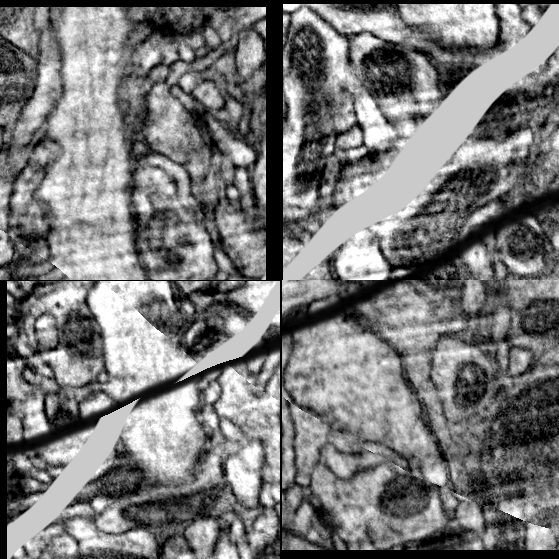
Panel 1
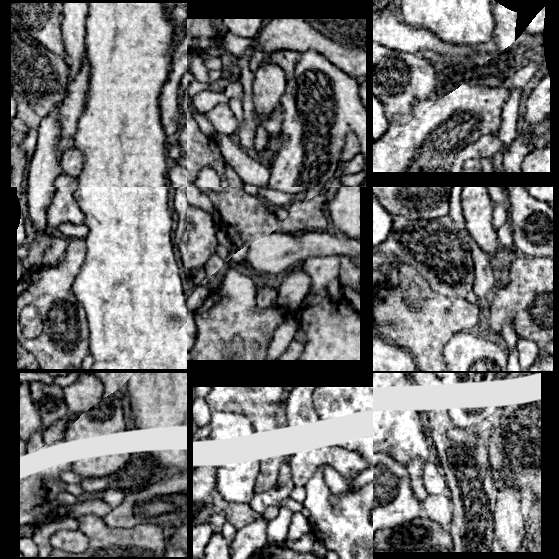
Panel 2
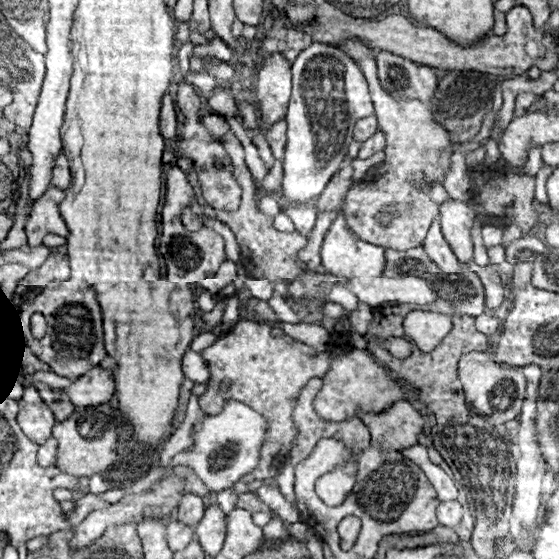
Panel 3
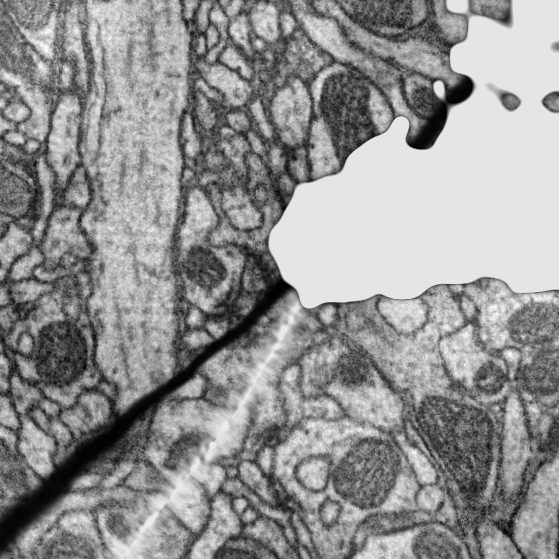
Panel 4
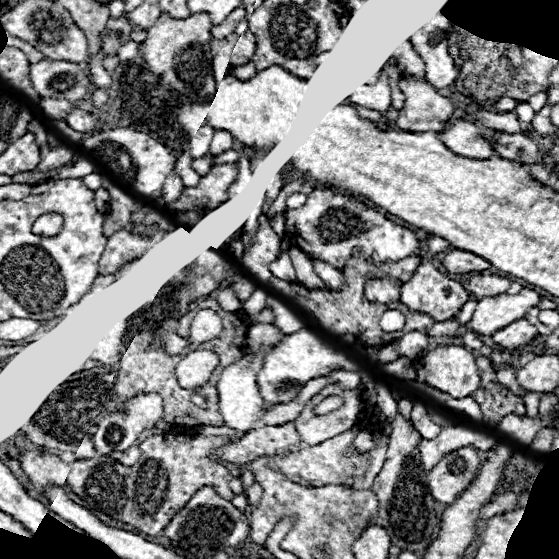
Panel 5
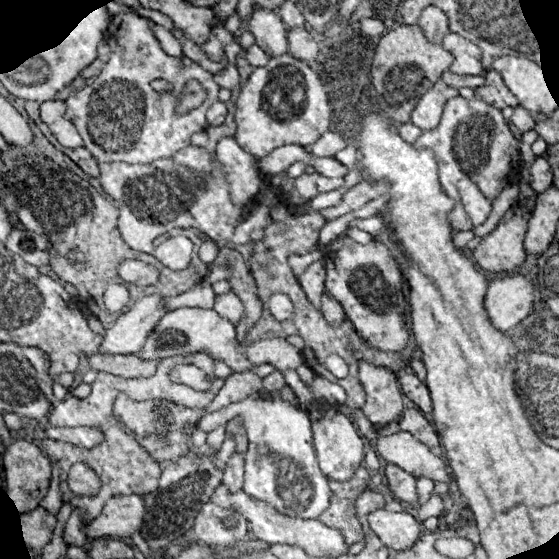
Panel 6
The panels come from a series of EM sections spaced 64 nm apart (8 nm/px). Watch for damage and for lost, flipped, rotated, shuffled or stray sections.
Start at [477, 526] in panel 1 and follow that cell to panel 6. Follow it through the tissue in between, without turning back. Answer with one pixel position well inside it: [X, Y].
[50, 111]

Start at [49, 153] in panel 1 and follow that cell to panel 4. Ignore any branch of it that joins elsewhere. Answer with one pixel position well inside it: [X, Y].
[78, 195]

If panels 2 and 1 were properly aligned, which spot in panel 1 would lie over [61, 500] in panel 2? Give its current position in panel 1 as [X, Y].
[33, 488]

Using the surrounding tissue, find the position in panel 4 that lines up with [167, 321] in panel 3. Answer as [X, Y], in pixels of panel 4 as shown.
[156, 340]

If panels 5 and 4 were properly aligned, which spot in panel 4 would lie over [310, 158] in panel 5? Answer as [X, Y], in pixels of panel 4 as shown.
[153, 314]

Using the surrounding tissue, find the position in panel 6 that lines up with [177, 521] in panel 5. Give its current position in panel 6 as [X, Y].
[7, 356]

